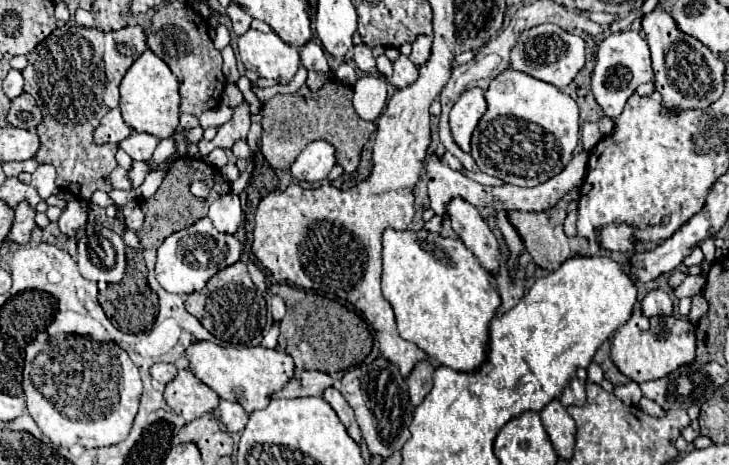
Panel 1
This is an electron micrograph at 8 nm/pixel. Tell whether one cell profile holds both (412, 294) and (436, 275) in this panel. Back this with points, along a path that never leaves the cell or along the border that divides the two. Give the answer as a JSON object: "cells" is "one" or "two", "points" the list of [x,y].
{"cells":"one","points":[[425,284]]}

